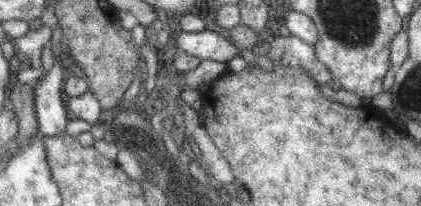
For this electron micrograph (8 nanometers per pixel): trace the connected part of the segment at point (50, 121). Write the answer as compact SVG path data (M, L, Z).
M66 55L61 60L54 59L49 70L49 76L41 78L35 83L35 103L37 103L37 119L39 130L45 136L57 136L65 130L67 124L67 108L61 101L61 70L64 62L68 61Z

